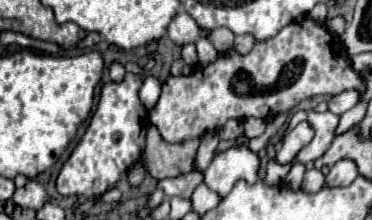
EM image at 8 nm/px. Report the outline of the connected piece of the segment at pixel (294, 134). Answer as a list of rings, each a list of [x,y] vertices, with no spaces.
[[[309,122],[297,124],[297,126],[283,138],[283,146],[281,146],[281,150],[277,152],[277,160],[279,160],[281,164],[291,162],[291,160],[295,158],[295,154],[297,154],[303,146],[307,146],[307,144],[311,142],[311,138],[313,138],[313,128],[311,128],[311,124],[309,124]]]

